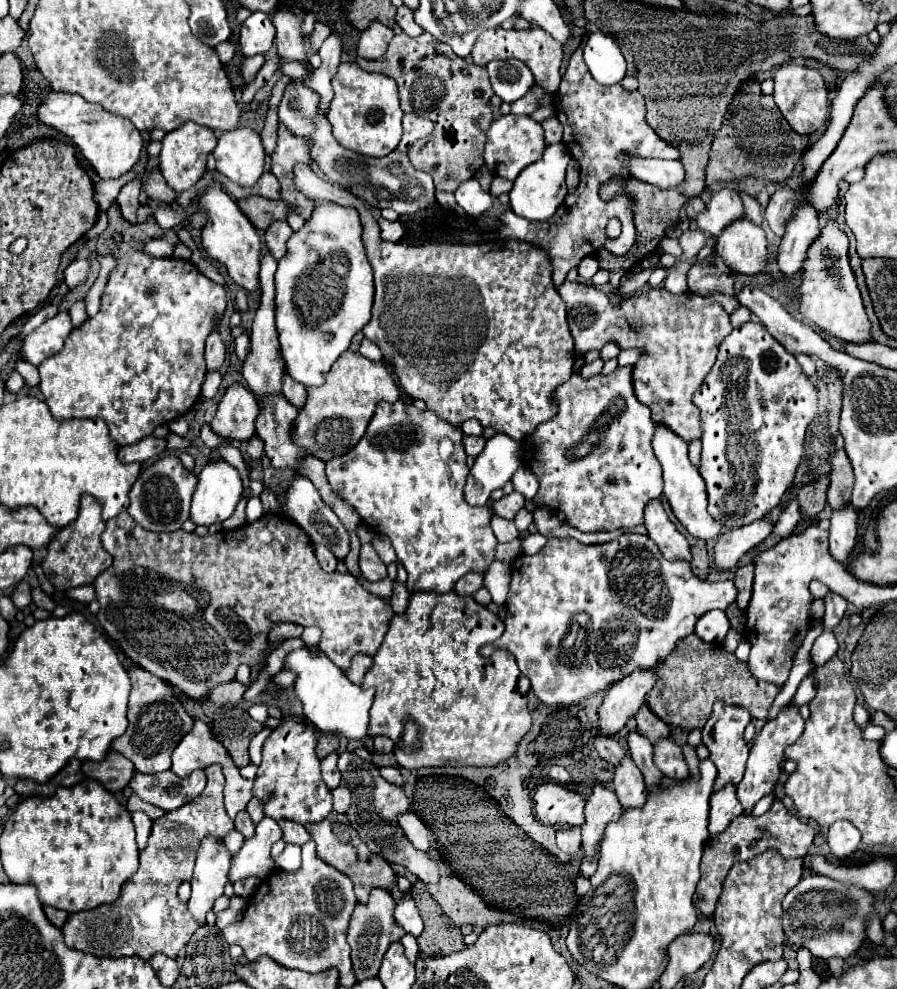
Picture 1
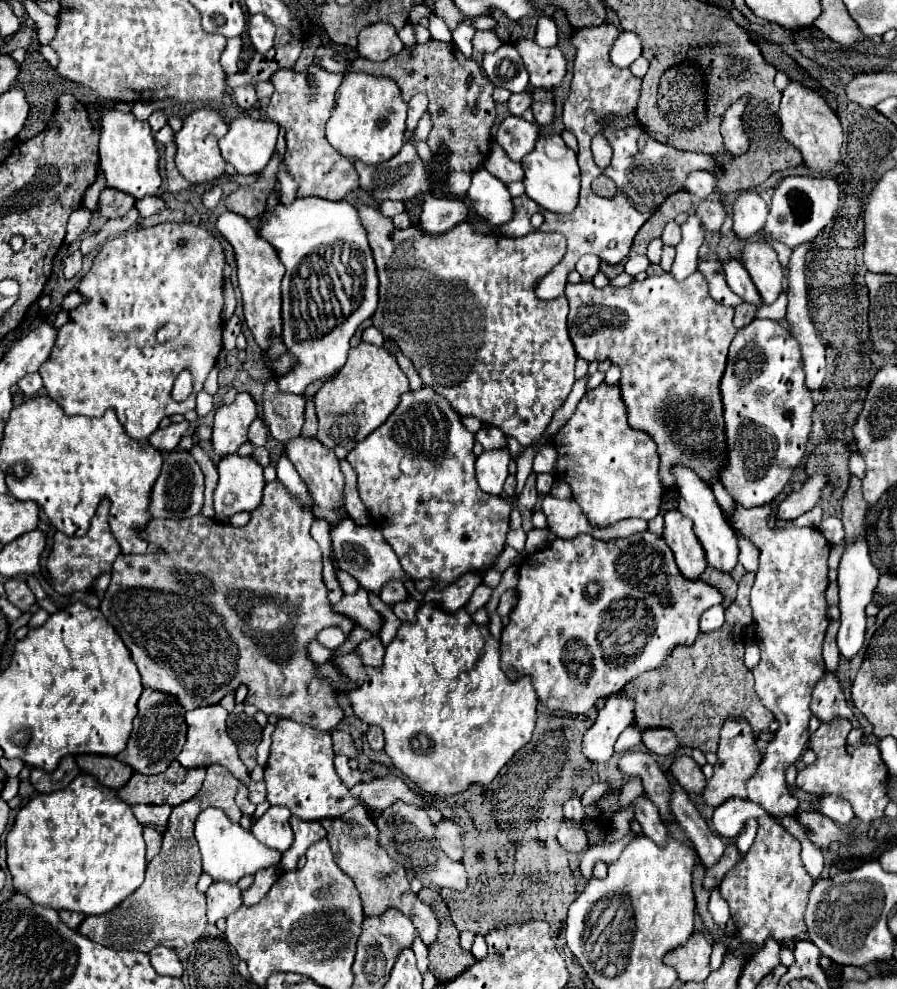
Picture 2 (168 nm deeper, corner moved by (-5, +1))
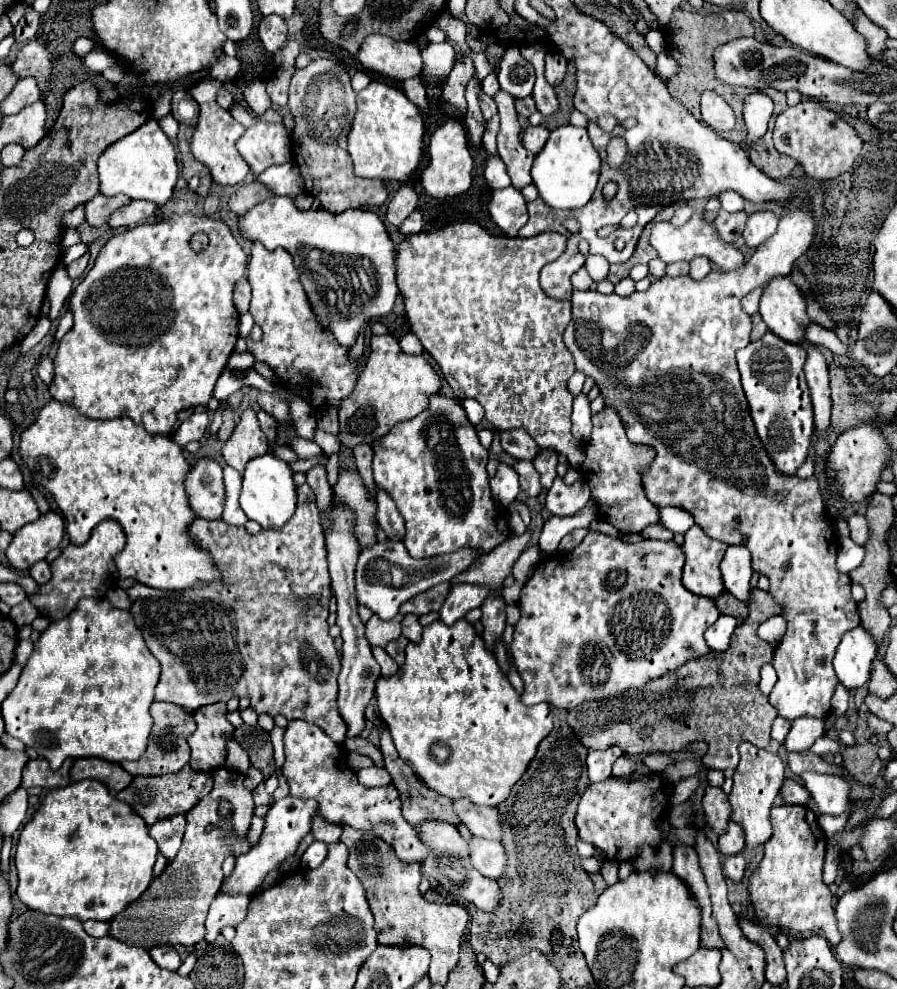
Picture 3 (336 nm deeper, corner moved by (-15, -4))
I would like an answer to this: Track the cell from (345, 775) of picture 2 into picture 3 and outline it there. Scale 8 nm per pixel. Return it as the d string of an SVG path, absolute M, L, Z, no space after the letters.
M368 767L368 769L360 769L358 773L358 781L366 787L380 787L380 785L390 785L392 777L386 769L382 767Z

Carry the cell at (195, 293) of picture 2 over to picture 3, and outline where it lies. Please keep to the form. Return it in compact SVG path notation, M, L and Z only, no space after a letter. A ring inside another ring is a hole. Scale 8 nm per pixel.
M182 213L182 215L170 215L168 219L162 219L158 223L144 223L144 225L136 225L134 229L126 229L122 233L112 235L106 245L102 247L102 251L96 257L94 267L88 271L88 275L84 277L84 281L72 291L70 295L70 311L74 315L74 325L72 329L62 337L60 347L58 347L58 355L54 359L54 369L56 369L56 379L50 387L50 393L56 401L68 403L72 407L76 407L82 415L90 417L90 419L116 419L116 417L130 417L132 421L138 421L146 427L146 431L150 433L162 433L162 435L170 435L174 423L178 421L178 413L182 409L188 407L196 407L196 405L208 405L216 379L220 377L220 373L226 367L226 361L230 357L230 353L234 351L236 339L238 339L238 311L232 303L232 291L234 291L234 283L246 273L246 251L242 249L242 245L234 239L230 227L214 217L208 215L194 215L194 213ZM194 233L206 233L210 243L204 251L196 253L190 247L190 239Z

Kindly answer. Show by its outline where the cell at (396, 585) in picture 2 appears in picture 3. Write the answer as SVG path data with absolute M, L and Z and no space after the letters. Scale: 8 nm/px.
M440 583L432 589L428 589L426 593L420 593L416 597L412 597L412 601L406 601L400 607L402 615L414 613L414 615L424 615L424 613L432 613L432 611L440 611L440 605L444 603L444 597L448 597L452 585L450 583Z

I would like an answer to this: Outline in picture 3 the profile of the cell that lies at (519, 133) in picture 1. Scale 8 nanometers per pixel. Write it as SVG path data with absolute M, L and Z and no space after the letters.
M528 127L526 131L524 131L524 135L522 135L522 143L524 143L524 147L528 149L528 151L532 151L534 155L546 145L546 141L548 141L548 135L550 135L550 131L546 129L546 127Z

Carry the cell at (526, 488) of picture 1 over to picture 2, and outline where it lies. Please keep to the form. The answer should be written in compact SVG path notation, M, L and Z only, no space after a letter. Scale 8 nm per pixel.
M536 474L536 490L538 494L548 494L552 488L552 474Z

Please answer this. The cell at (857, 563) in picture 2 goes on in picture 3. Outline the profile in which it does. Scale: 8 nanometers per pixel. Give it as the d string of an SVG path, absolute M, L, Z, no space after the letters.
M862 627L848 631L836 651L834 671L848 691L856 691L870 679L870 665L876 655L876 643Z

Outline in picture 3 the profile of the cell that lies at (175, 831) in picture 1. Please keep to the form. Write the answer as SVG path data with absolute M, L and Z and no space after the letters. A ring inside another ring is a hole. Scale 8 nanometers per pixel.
M220 767L212 773L212 779L214 779L214 787L208 793L208 797L204 797L196 807L192 807L186 813L186 833L176 859L166 867L166 871L160 877L156 877L150 883L148 887L150 891L146 889L140 899L136 899L128 909L124 909L120 915L112 919L110 935L114 939L132 945L132 937L134 937L134 945L142 949L150 949L156 945L194 947L198 941L204 939L206 935L204 919L224 879L222 861L228 855L232 855L228 853L228 849L224 849L224 841L220 841L220 833L230 833L232 829L232 833L240 833L240 837L246 837L250 829L250 819L254 815L252 793L244 789L242 773ZM220 799L228 799L232 803L234 807L232 819L222 819L218 815ZM208 825L216 825L216 829L206 831Z

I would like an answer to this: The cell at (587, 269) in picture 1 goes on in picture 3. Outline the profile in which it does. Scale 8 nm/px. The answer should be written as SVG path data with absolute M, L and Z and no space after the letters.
M588 255L588 259L586 259L586 269L588 269L588 273L590 273L590 277L594 279L594 281L602 281L602 279L606 279L606 275L608 275L608 261L602 257L602 255Z

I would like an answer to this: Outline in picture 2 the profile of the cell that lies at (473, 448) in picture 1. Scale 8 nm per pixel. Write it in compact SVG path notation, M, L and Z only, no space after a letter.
M482 428L476 434L476 440L482 444L484 450L496 450L506 446L506 436L500 432L500 428Z

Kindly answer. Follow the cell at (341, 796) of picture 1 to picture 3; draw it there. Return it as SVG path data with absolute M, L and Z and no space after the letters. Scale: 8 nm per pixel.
M468 799L454 801L454 809L458 817L464 821L464 825L472 831L472 835L494 841L502 839L502 815L498 809L474 805Z

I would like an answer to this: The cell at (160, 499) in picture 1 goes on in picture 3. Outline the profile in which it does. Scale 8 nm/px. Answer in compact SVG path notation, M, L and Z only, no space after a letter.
M200 459L186 477L190 505L202 519L220 519L224 511L226 491L222 467L212 459Z

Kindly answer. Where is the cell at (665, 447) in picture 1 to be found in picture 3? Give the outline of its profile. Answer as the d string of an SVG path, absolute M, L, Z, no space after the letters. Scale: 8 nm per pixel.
M728 547L726 555L720 565L722 577L724 577L724 587L728 593L738 597L744 603L750 603L752 597L752 587L750 587L750 577L752 577L752 563L750 563L750 553L744 547Z

